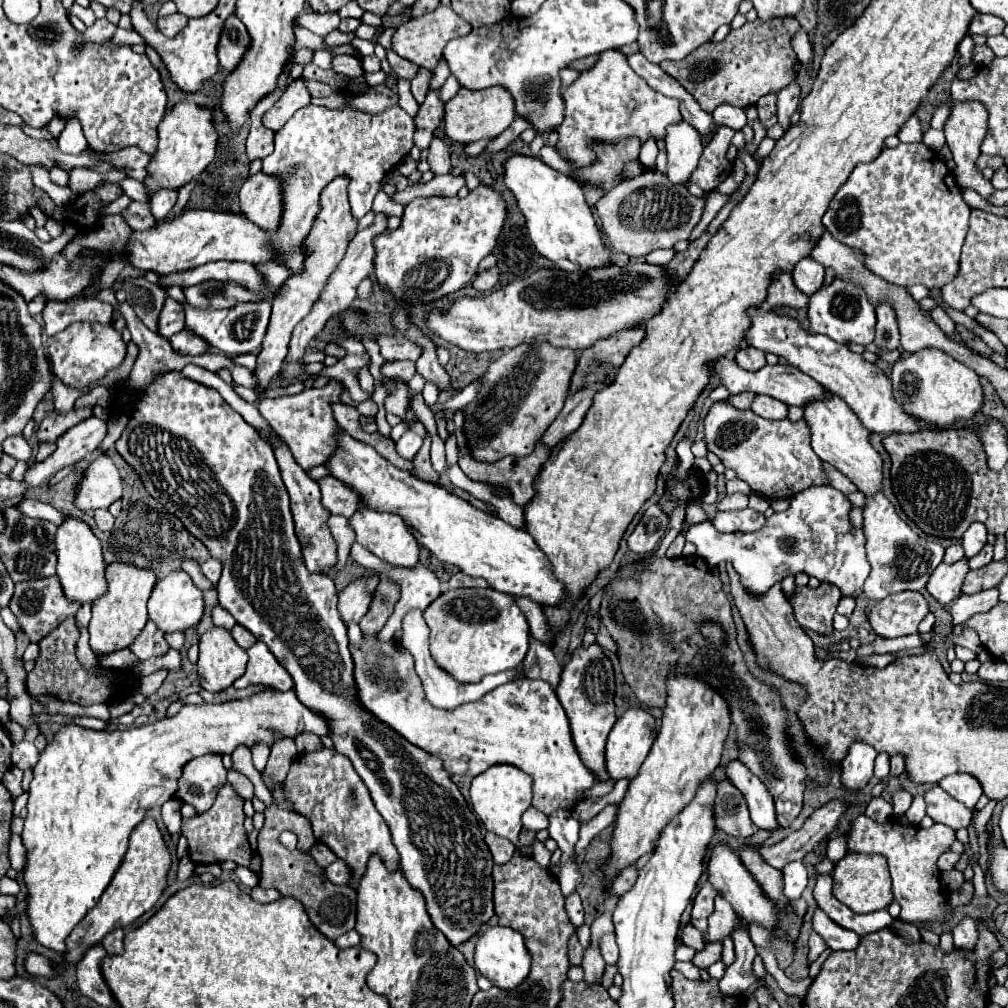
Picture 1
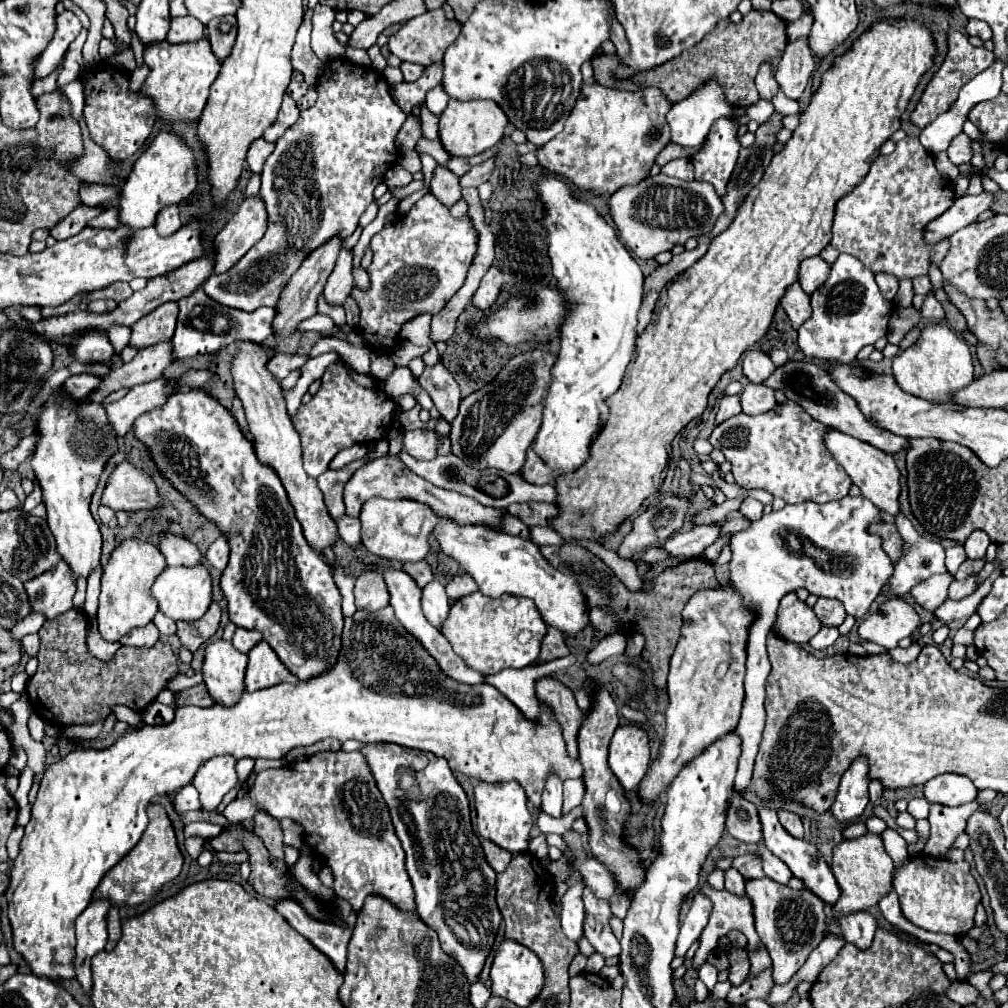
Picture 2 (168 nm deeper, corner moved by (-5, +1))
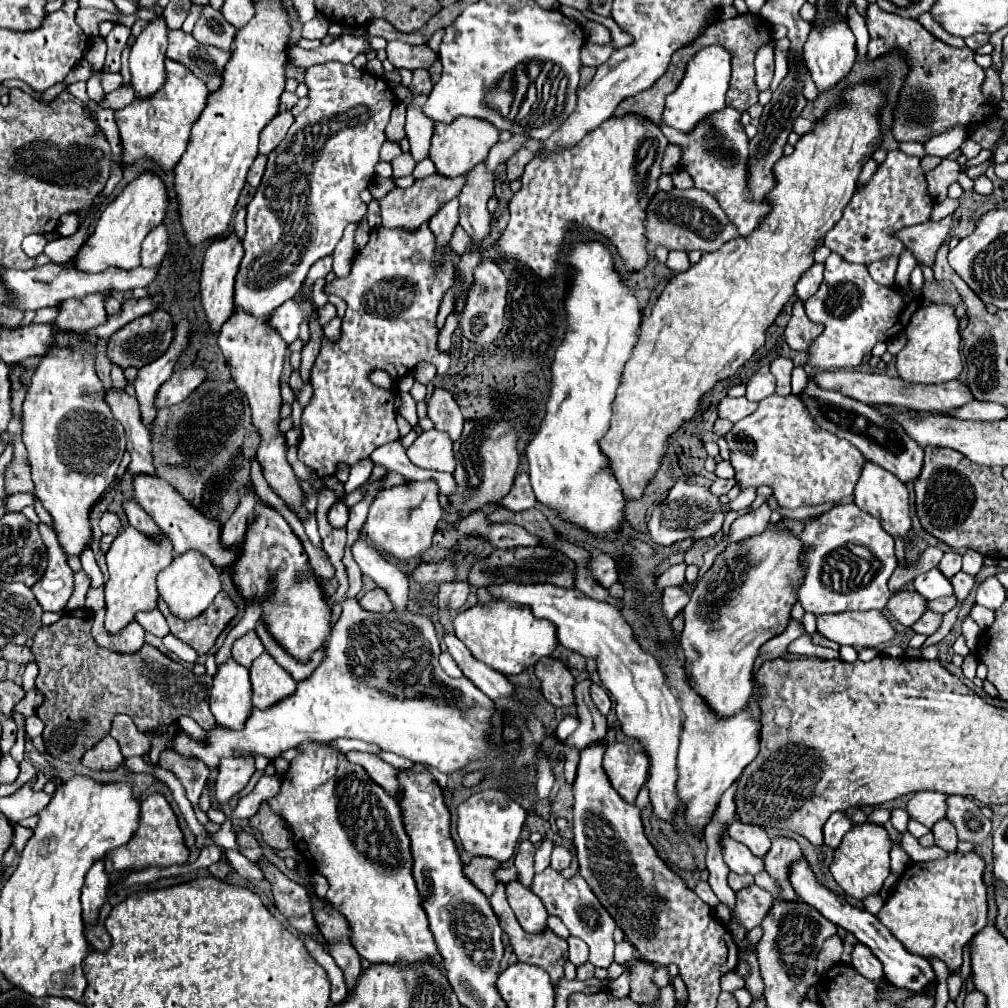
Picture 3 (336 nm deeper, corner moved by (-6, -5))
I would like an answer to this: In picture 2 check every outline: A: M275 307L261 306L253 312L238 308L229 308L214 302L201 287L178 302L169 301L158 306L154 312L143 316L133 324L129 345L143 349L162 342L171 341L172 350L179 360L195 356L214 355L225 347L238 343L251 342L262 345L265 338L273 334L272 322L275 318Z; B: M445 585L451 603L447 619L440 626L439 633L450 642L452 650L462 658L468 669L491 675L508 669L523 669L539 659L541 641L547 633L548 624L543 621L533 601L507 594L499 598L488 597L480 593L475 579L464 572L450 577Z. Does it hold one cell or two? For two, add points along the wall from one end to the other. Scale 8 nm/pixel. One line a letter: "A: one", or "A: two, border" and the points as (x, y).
A: two, border (178, 302), (178, 316), (171, 340)
B: two, border (478, 590), (476, 589), (470, 594), (463, 595), (451, 602)

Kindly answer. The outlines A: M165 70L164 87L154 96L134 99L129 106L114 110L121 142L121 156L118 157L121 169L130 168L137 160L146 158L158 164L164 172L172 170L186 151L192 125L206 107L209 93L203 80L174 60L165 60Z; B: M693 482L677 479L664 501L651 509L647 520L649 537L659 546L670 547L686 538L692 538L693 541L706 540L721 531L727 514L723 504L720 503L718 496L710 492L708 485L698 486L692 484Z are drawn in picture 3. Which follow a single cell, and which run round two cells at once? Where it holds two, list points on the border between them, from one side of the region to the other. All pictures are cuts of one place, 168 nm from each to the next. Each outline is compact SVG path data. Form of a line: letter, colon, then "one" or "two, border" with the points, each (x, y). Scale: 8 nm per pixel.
A: one
B: one

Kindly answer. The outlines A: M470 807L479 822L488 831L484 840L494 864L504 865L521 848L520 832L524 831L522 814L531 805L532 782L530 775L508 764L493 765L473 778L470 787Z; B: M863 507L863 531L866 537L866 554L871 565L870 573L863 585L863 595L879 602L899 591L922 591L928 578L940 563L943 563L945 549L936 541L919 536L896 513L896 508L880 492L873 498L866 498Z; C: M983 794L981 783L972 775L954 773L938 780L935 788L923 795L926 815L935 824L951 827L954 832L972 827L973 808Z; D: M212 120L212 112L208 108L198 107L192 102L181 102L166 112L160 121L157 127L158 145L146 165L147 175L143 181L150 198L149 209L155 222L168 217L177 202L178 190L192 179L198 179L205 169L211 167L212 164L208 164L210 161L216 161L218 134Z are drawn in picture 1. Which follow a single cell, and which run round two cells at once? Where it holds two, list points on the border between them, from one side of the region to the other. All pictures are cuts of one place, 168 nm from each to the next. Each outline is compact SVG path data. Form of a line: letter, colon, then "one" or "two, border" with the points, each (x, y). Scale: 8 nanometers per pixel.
A: two, border (488, 832), (491, 831), (507, 838), (517, 848)
B: one
C: two, border (936, 785), (954, 798), (972, 810)
D: two, border (177, 192), (172, 189), (158, 189), (151, 198)

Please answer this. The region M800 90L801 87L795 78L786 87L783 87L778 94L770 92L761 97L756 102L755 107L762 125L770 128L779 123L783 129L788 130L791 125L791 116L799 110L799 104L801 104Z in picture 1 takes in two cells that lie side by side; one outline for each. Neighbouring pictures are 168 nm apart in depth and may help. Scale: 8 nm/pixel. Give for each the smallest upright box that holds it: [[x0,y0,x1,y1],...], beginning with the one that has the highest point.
[[777,78,801,130],[755,92,778,128]]

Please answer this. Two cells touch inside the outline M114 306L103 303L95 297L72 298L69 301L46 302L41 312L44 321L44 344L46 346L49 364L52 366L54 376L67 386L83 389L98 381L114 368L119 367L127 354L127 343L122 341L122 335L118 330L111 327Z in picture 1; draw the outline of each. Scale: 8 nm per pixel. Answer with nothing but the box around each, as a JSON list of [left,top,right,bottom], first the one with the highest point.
[[41,297,114,337],[44,321,127,389]]

